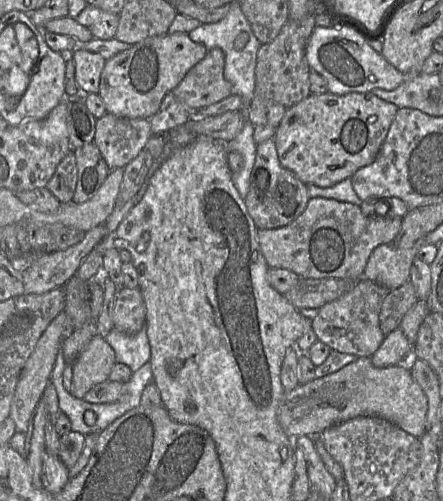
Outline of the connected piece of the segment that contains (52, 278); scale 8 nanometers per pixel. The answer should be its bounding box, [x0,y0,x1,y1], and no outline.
[22,224,107,294]

